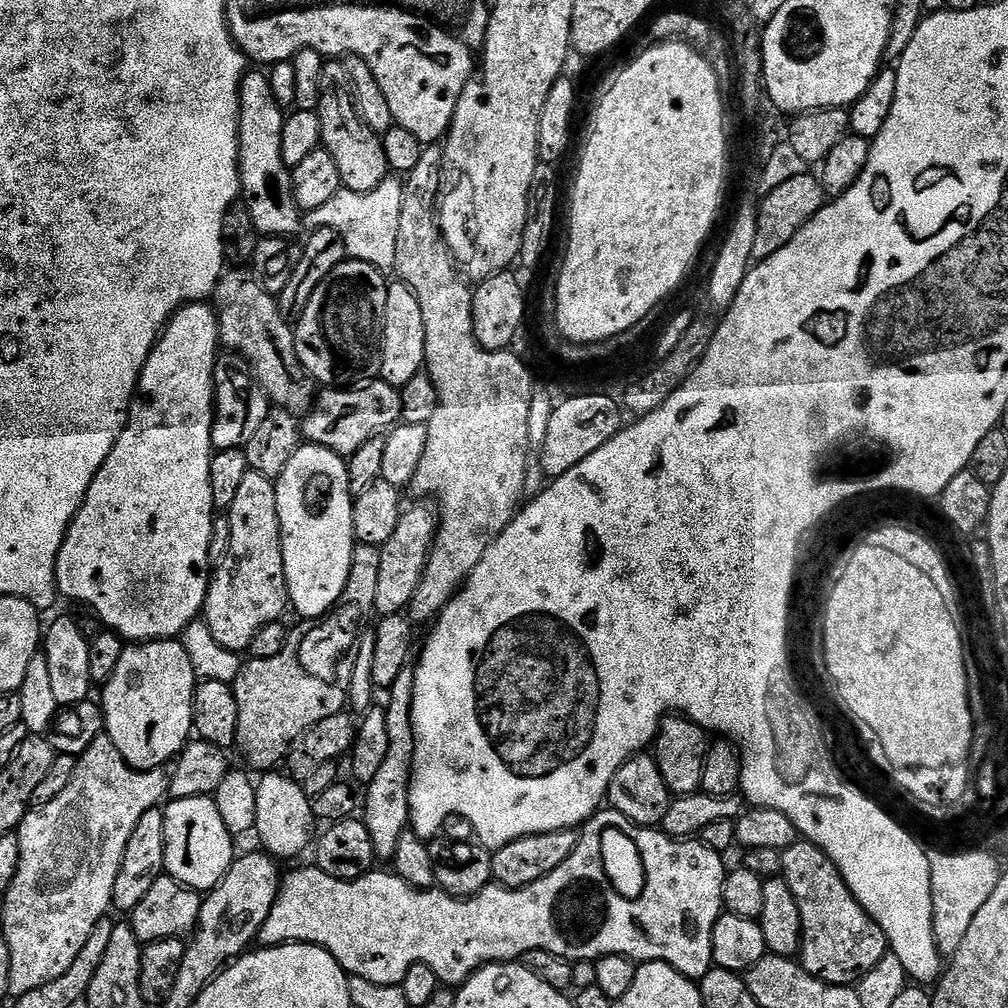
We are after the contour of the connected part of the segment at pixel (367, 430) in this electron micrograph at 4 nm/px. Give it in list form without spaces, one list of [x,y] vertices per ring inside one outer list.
[[[369,382],[363,386],[353,386],[347,390],[330,388],[319,393],[318,403],[303,417],[302,436],[309,444],[317,444],[334,454],[347,458],[353,456],[360,449],[362,442],[395,428],[399,420],[400,393],[389,384]]]

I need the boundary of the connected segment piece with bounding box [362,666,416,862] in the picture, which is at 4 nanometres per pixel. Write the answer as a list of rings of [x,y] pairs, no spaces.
[[[409,666],[398,674],[394,686],[387,689],[388,704],[384,708],[386,726],[390,726],[390,750],[386,758],[382,758],[382,766],[378,766],[378,774],[363,789],[362,819],[370,836],[372,850],[377,861],[391,861],[394,850],[398,848],[398,838],[406,831],[410,820],[408,811],[408,785],[410,757],[412,754],[412,691],[414,690],[415,667]]]

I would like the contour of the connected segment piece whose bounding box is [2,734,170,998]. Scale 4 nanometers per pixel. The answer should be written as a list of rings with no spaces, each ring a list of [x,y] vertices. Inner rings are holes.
[[[105,734],[92,743],[90,750],[86,750],[78,757],[72,780],[66,782],[66,790],[62,790],[62,794],[58,794],[58,798],[54,798],[54,802],[46,802],[46,806],[30,810],[24,815],[24,820],[18,829],[20,837],[18,874],[14,874],[14,882],[10,882],[10,890],[3,893],[2,896],[2,900],[4,900],[2,939],[8,943],[8,953],[10,954],[9,997],[15,998],[22,994],[30,994],[30,990],[38,990],[38,986],[46,986],[46,982],[54,982],[58,978],[62,978],[62,974],[66,974],[66,970],[70,970],[74,958],[78,958],[78,954],[82,954],[82,946],[86,946],[86,938],[90,938],[90,934],[94,934],[94,926],[98,926],[98,922],[105,919],[112,908],[114,882],[118,878],[118,870],[122,866],[126,842],[130,838],[134,826],[138,826],[138,818],[142,818],[142,814],[146,814],[146,810],[157,807],[161,803],[159,800],[168,796],[169,779],[169,773],[164,768],[155,768],[149,772],[133,772],[118,754],[114,742]]]

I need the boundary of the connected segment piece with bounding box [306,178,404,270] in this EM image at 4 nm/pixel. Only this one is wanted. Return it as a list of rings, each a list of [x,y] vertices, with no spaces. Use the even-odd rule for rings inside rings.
[[[399,179],[384,180],[369,192],[341,190],[318,210],[307,213],[309,229],[333,228],[344,239],[345,253],[351,259],[361,260],[381,270],[392,270],[396,266],[396,239],[398,238],[398,218],[402,214],[402,194],[404,185]]]

